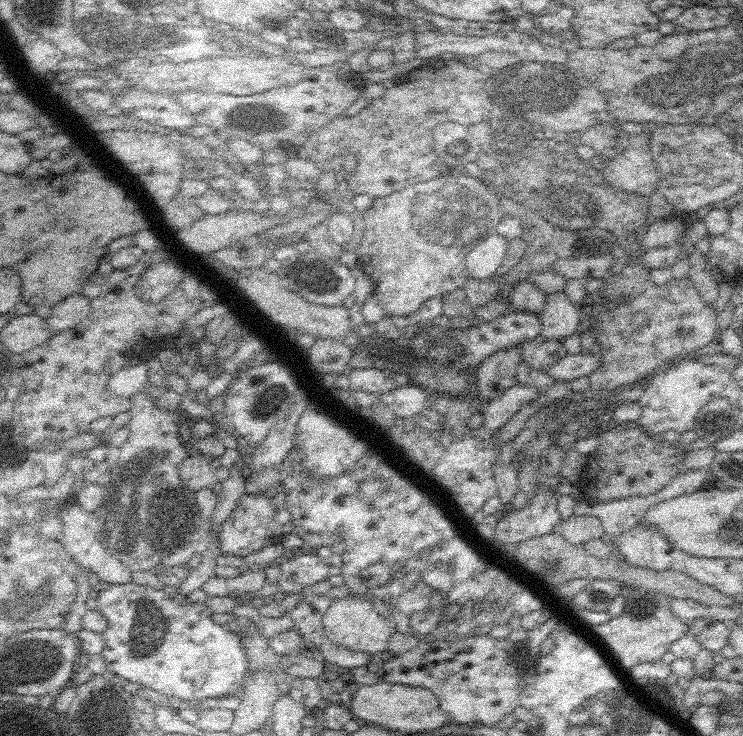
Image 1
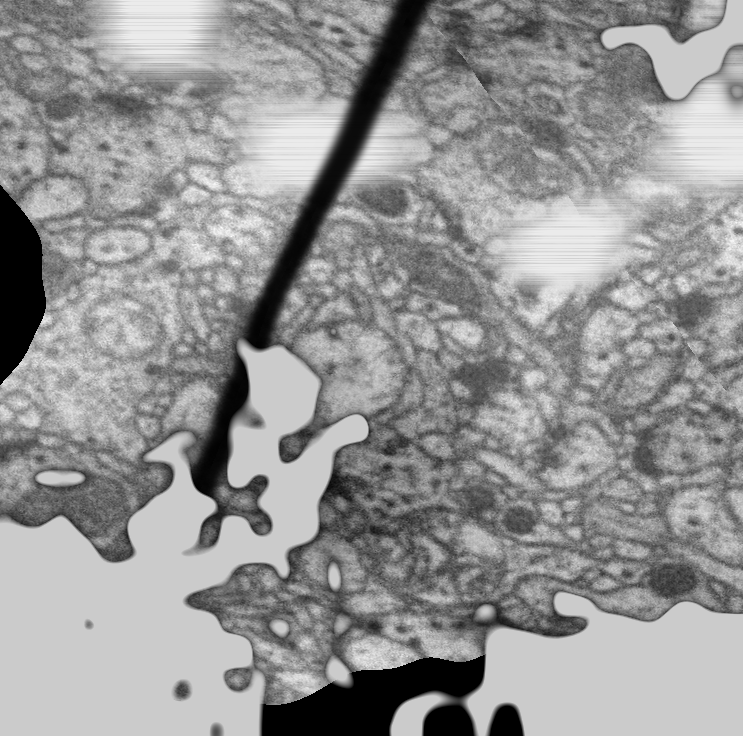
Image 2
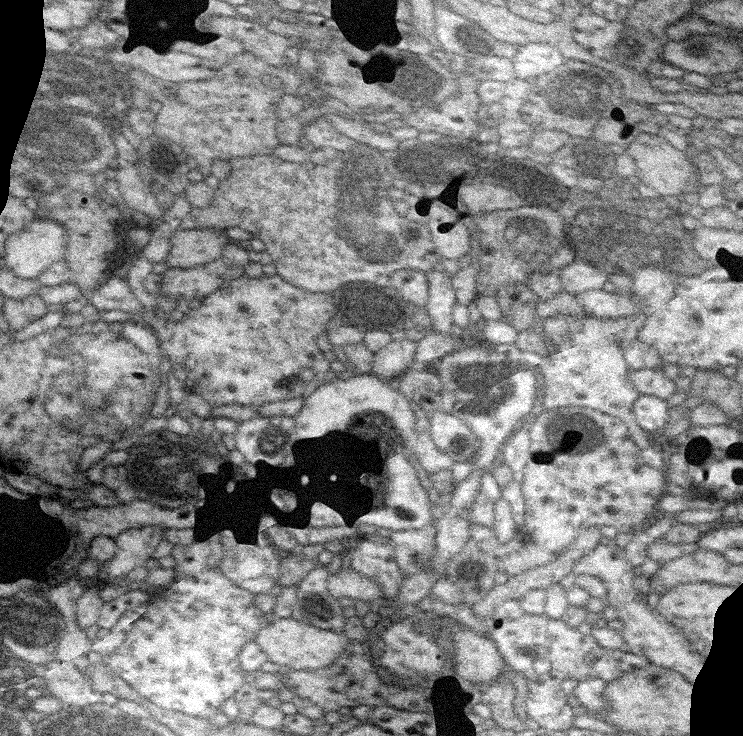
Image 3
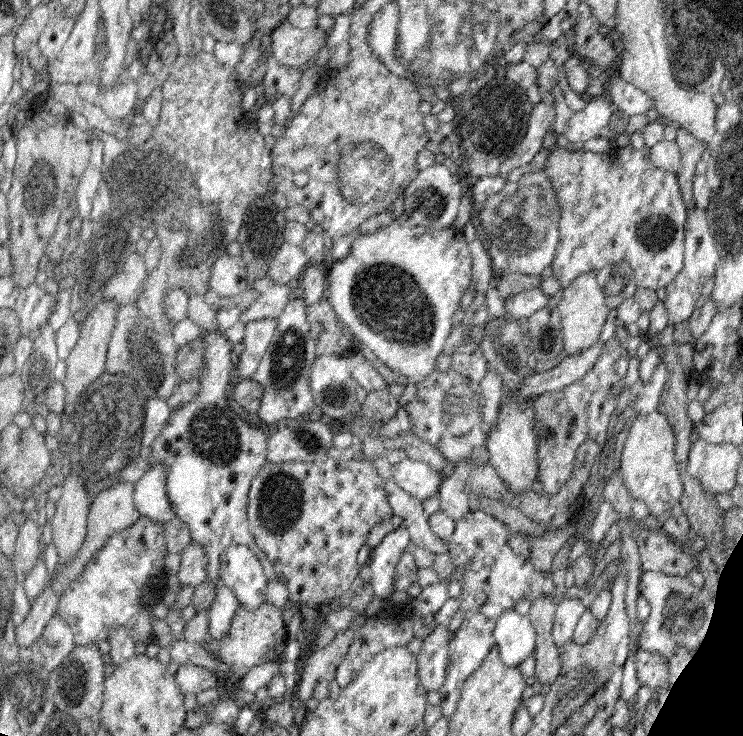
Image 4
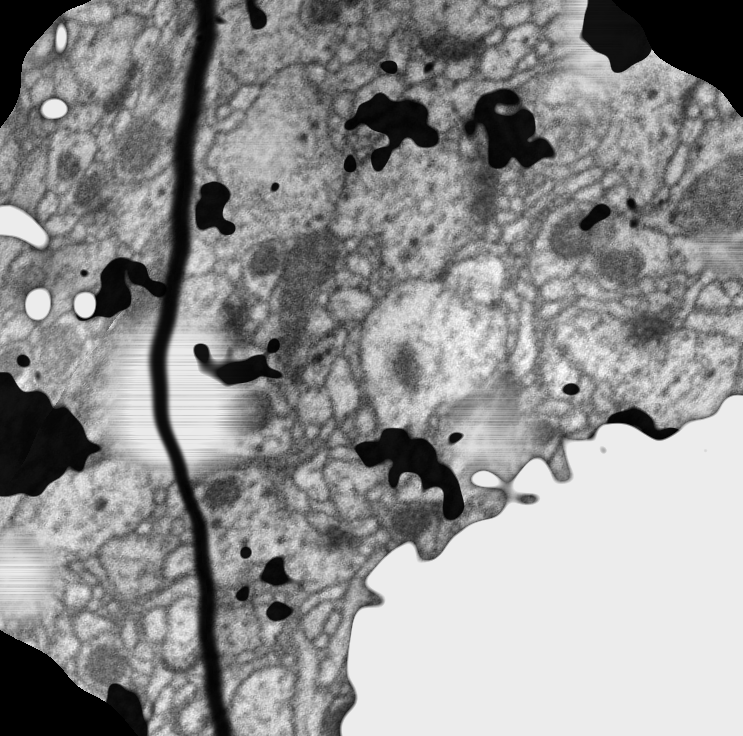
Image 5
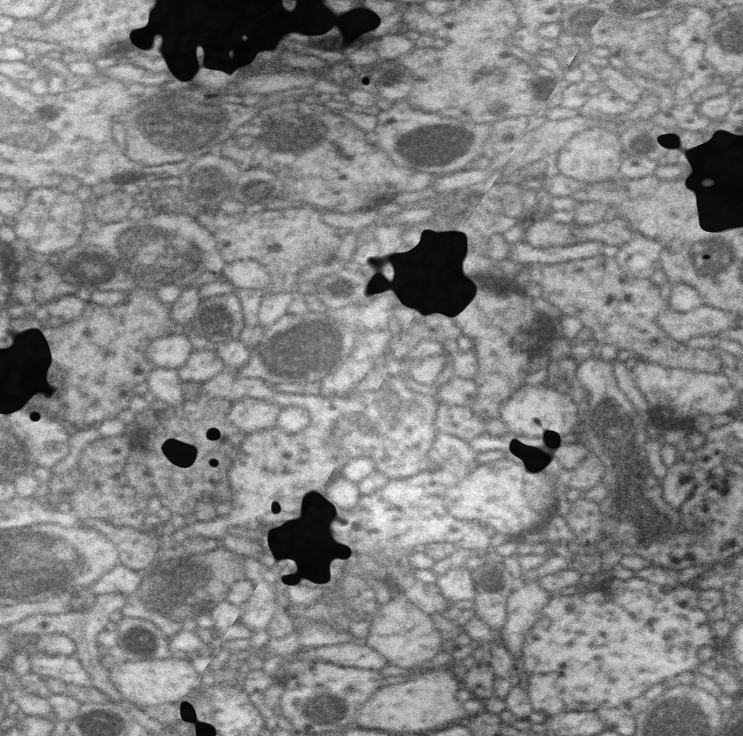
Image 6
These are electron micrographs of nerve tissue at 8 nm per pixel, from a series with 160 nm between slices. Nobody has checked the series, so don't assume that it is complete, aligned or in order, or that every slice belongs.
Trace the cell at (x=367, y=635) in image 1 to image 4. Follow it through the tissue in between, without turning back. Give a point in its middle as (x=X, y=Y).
(x=583, y=307)

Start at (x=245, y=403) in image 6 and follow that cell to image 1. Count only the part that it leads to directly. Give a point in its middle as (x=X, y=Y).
(x=497, y=373)

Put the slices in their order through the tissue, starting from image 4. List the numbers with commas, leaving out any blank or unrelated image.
4, 3, 5, 2, 1, 6

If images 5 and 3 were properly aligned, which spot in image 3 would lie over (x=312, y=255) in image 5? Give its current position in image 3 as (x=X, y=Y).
(x=368, y=304)

